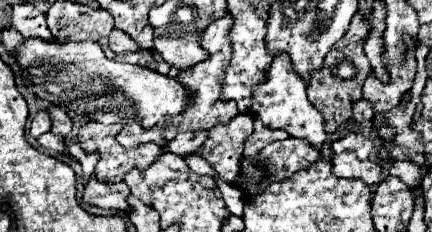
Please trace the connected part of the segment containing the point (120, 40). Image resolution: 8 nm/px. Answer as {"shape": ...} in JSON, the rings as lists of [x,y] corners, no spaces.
{"shape":[[[114,28],[110,34],[110,48],[114,52],[126,52],[126,50],[138,50],[138,44],[134,40],[130,40],[130,36],[126,36],[122,30]]]}

